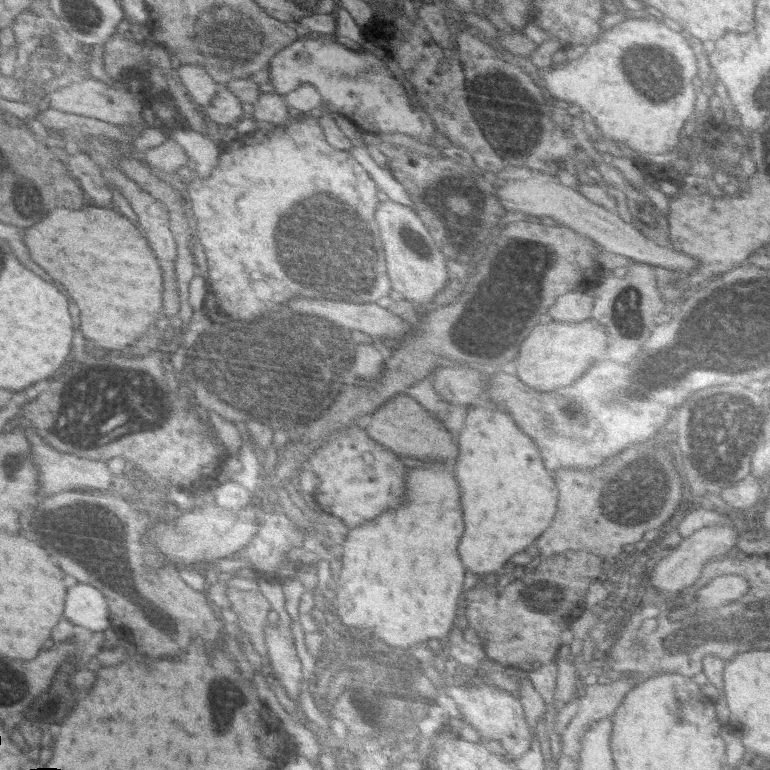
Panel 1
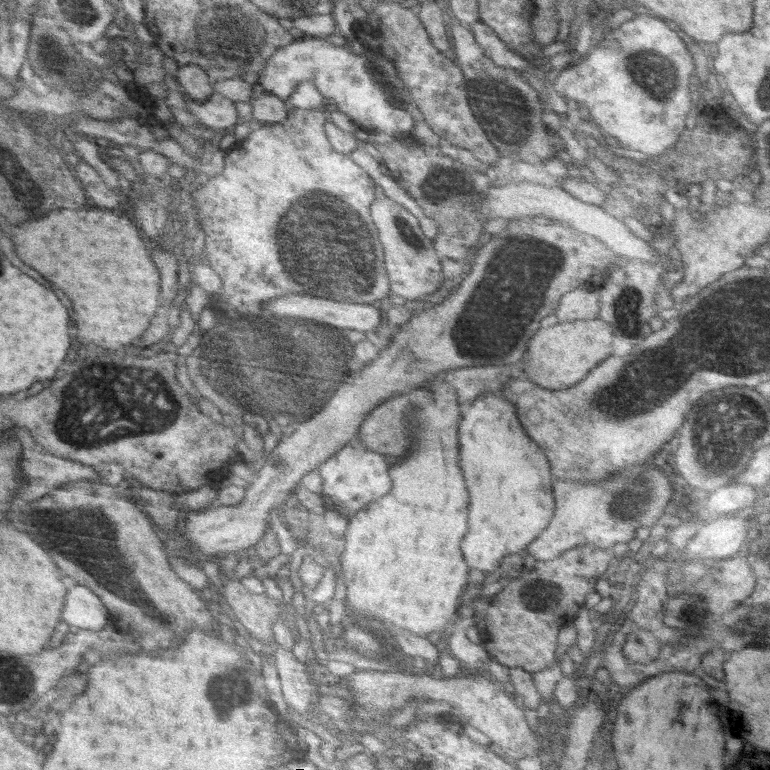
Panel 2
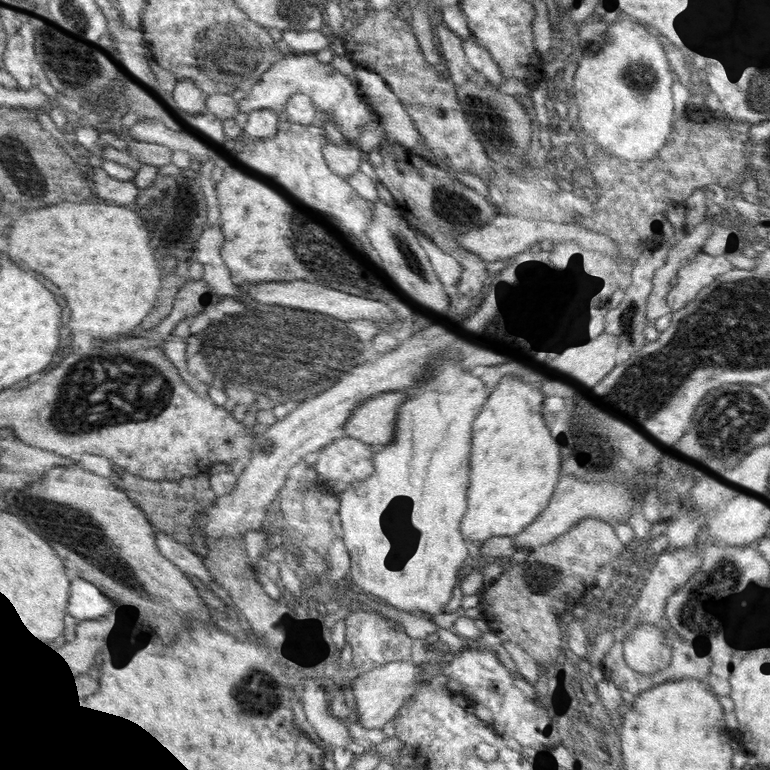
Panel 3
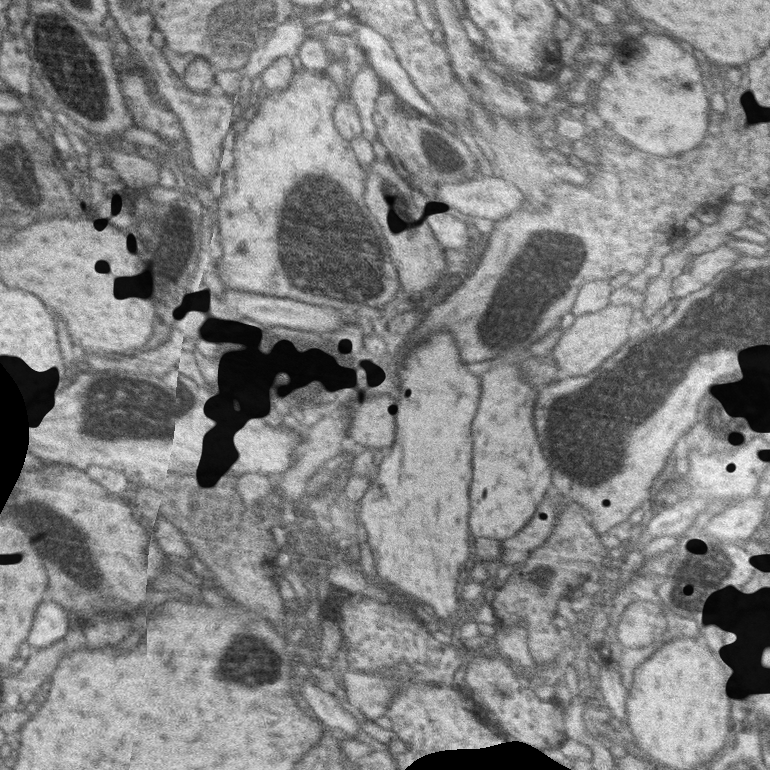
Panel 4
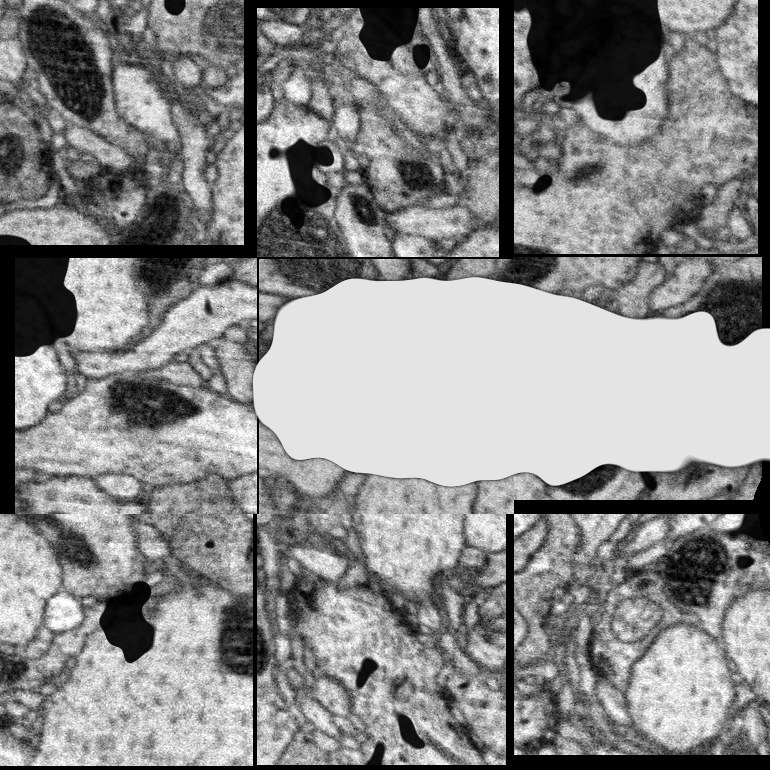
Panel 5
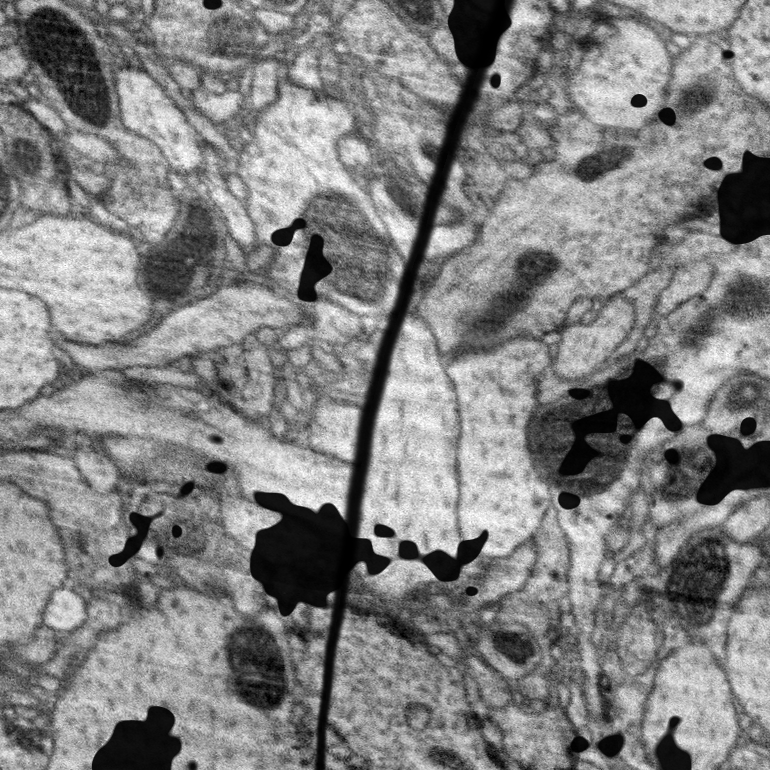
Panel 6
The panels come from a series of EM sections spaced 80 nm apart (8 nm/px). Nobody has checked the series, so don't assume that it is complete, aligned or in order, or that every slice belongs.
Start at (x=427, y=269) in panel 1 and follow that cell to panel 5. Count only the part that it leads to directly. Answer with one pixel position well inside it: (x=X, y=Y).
(x=363, y=223)

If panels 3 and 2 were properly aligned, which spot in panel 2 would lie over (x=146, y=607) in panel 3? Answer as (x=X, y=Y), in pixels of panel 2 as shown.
(x=136, y=611)

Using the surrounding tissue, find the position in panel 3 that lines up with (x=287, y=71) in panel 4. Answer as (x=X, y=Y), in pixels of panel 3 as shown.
(x=273, y=118)

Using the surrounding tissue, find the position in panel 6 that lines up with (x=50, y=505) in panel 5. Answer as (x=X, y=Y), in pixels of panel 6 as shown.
(x=33, y=480)

